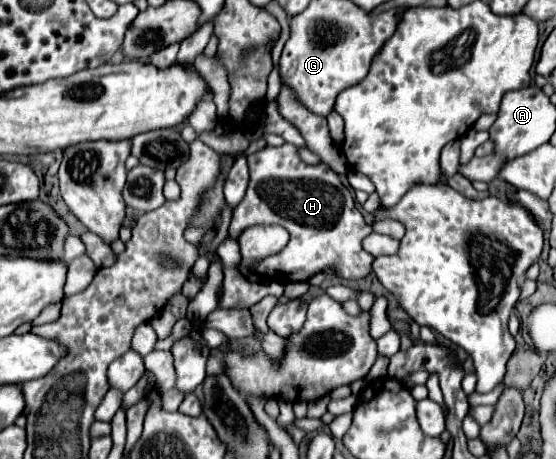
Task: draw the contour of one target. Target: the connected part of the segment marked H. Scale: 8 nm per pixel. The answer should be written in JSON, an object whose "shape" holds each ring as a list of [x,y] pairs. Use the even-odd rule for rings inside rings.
{"shape":[[[283,144],[279,148],[265,146],[263,150],[247,156],[247,162],[249,162],[251,180],[245,198],[233,210],[229,236],[239,236],[247,226],[255,226],[255,224],[279,224],[287,228],[291,236],[289,244],[279,254],[273,254],[261,264],[257,264],[259,276],[275,282],[305,282],[327,266],[333,266],[337,274],[345,280],[361,280],[367,274],[371,274],[373,256],[363,250],[361,242],[365,236],[373,232],[373,228],[363,220],[351,192],[343,186],[339,176],[327,164],[317,164],[317,166],[305,164],[299,156],[299,148],[293,144]]]}

